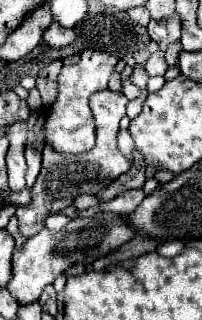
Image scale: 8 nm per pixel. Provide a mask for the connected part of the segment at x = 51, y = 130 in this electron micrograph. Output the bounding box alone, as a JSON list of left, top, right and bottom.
[43,50,119,154]

